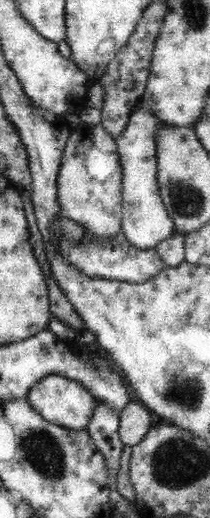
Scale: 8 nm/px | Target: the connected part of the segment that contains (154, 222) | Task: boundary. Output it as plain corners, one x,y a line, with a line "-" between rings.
138,103
130,113
126,129
115,138
123,173
121,230
130,245
142,250
155,249
158,243
176,235
174,221
166,212
157,182
155,131
162,124
166,123

